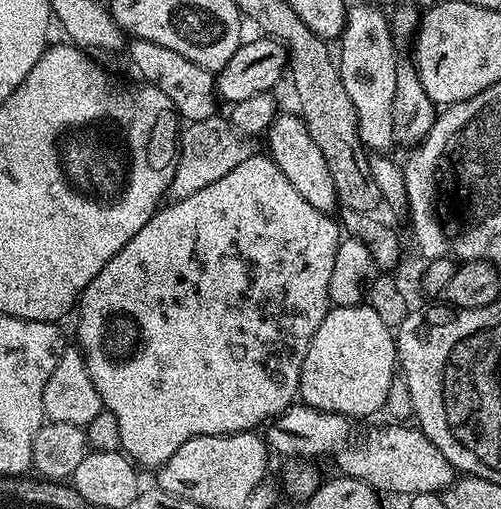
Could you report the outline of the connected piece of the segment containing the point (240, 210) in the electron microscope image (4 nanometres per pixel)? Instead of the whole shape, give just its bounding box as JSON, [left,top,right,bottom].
[76,154,340,470]

